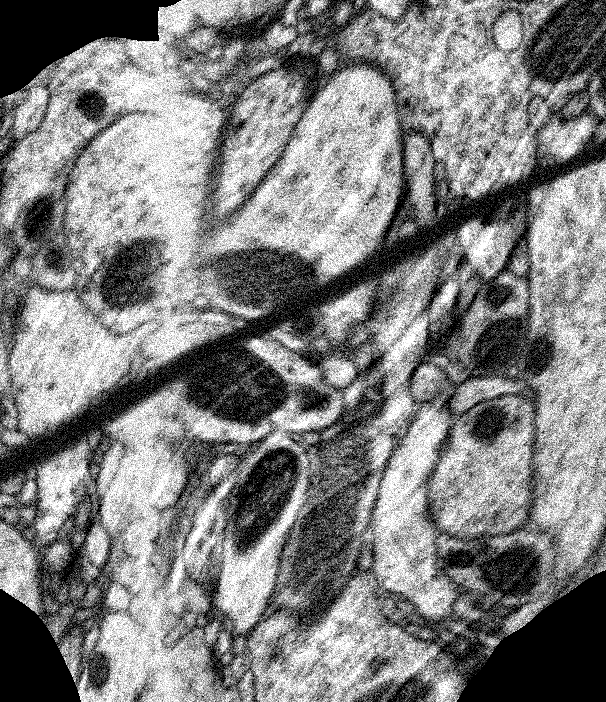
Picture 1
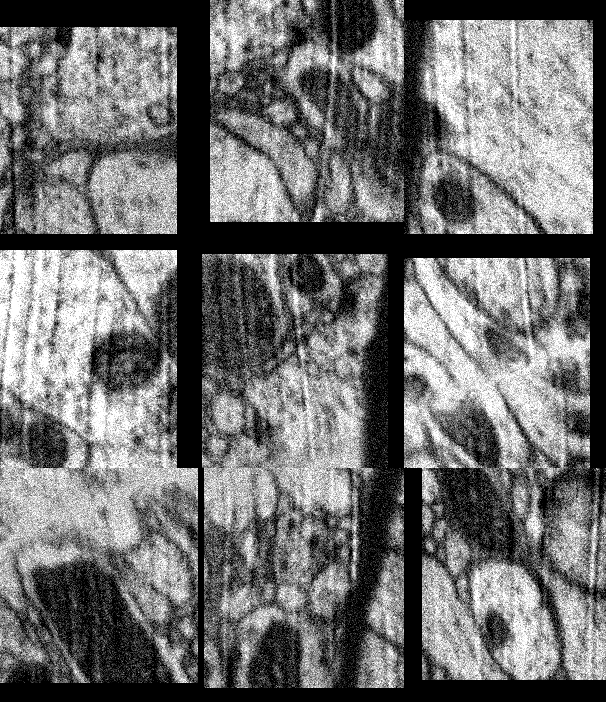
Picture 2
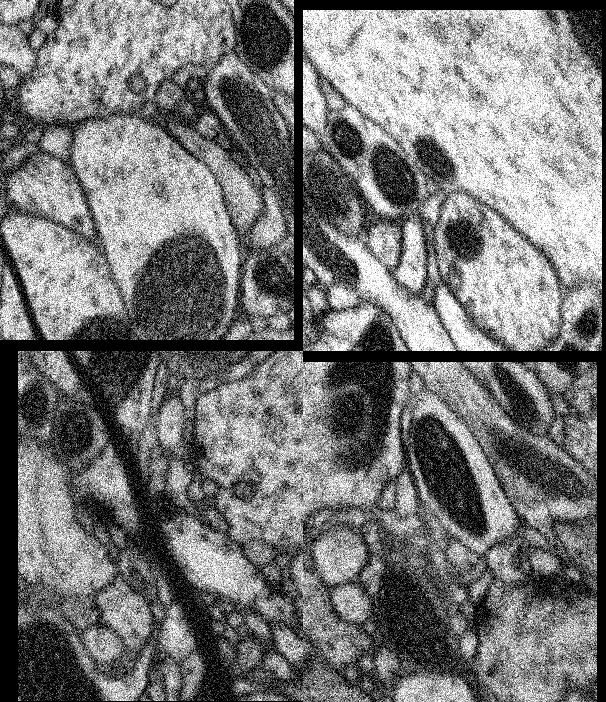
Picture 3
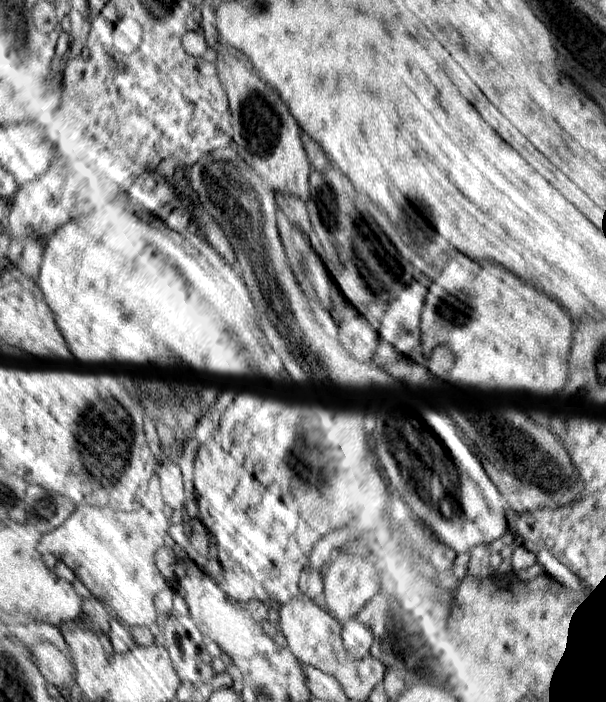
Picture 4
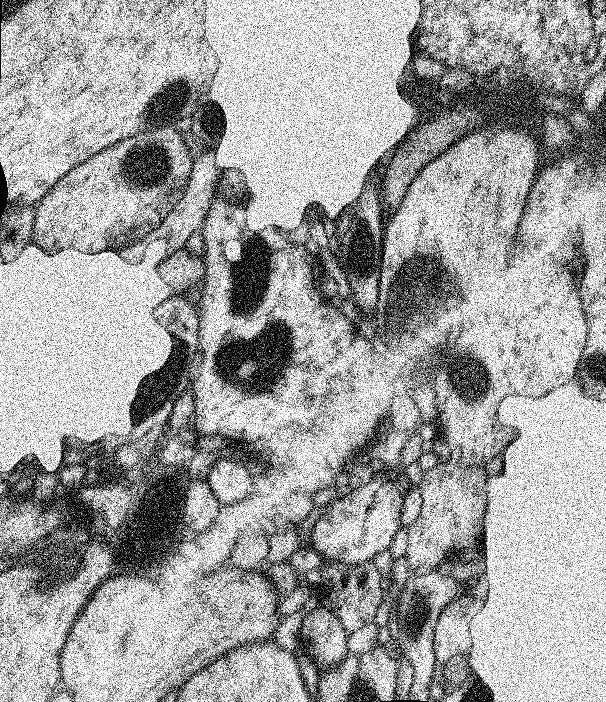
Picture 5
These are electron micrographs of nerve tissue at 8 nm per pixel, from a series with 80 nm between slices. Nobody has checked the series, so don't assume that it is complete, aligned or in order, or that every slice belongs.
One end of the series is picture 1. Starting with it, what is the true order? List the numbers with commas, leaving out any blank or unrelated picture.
1, 4, 3, 2, 5

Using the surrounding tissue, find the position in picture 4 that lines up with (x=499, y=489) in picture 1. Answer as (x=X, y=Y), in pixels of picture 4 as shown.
(x=527, y=317)

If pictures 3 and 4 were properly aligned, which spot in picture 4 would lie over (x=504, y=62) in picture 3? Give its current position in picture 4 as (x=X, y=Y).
(x=490, y=81)

